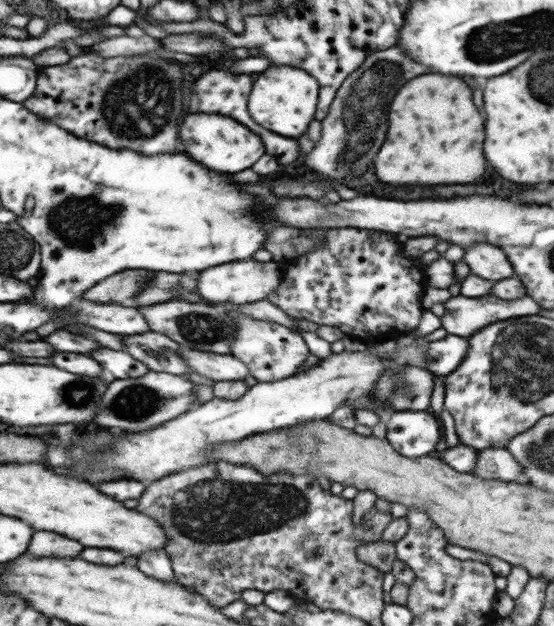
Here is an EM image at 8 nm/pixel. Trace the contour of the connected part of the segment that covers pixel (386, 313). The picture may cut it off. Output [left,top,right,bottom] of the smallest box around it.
[267,228,424,337]

